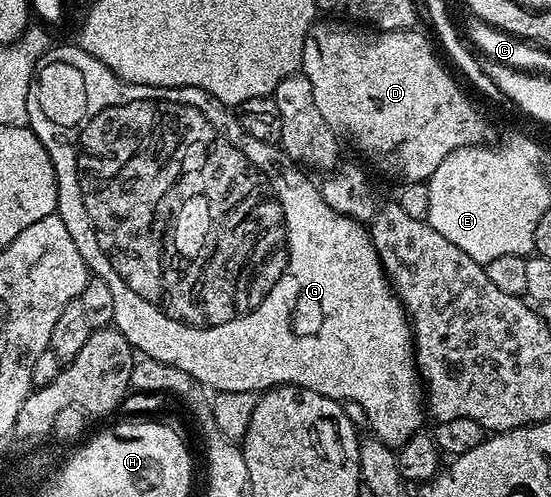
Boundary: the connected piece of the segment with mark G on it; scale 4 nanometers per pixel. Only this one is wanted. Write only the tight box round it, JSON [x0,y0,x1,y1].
[27,46,425,448]

